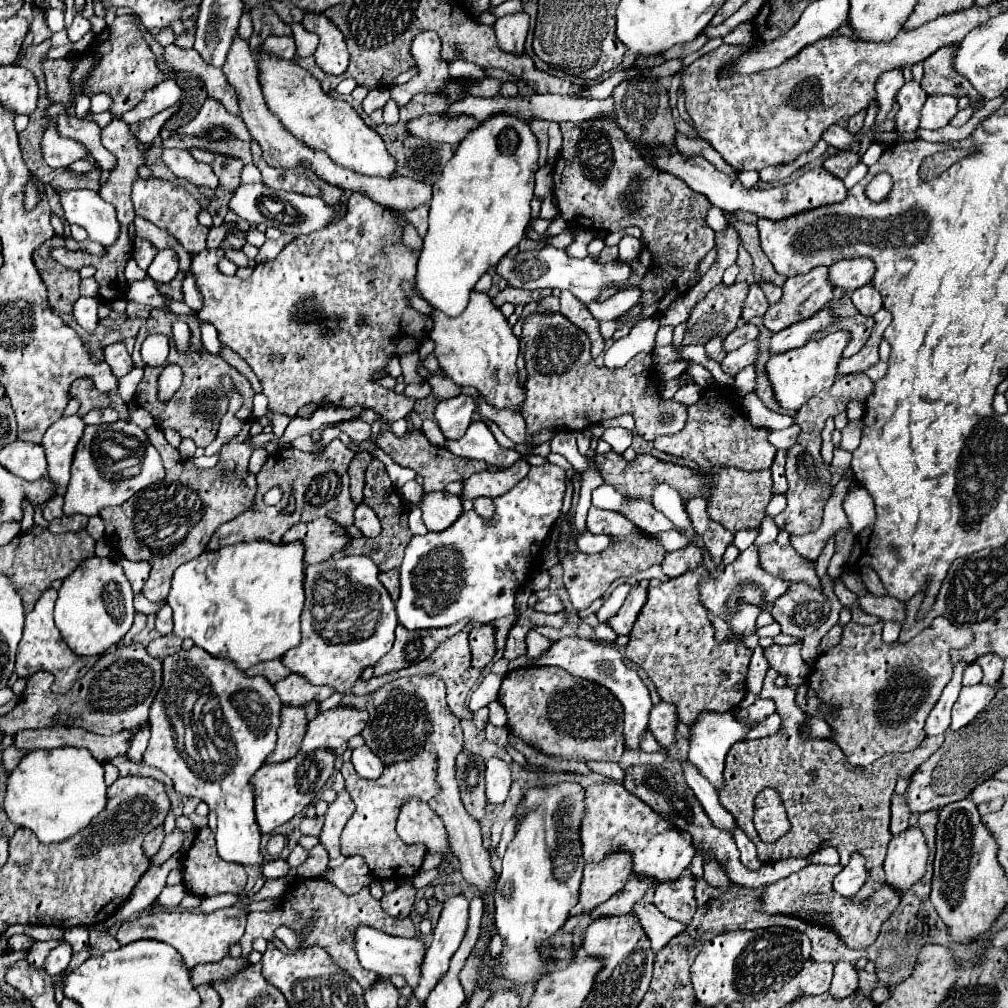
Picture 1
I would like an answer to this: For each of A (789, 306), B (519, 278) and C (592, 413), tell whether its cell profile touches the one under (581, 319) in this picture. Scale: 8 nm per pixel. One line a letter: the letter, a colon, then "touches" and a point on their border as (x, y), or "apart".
A: apart
B: touches (574, 295)
C: touches (582, 330)

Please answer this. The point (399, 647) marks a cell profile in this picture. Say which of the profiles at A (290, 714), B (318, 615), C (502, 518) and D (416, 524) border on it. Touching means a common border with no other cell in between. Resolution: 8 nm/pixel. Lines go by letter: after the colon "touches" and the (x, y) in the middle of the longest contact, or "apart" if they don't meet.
A: apart
B: touches (391, 646)
C: touches (432, 627)
D: apart

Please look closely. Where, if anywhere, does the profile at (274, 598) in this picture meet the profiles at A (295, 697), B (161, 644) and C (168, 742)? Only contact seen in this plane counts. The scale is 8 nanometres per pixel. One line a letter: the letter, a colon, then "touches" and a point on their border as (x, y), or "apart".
A: apart
B: touches (176, 635)
C: touches (220, 658)

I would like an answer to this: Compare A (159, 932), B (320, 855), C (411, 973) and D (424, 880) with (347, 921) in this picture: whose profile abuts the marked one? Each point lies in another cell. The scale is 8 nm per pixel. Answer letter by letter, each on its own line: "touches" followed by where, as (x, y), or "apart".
A: touches (245, 927)
B: touches (306, 878)
C: touches (376, 930)
D: apart

